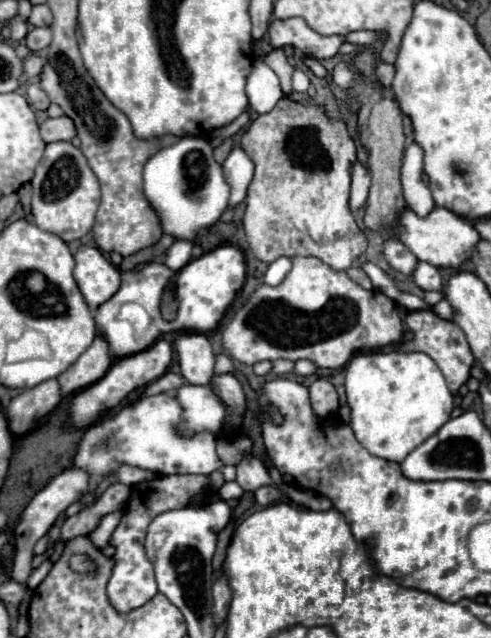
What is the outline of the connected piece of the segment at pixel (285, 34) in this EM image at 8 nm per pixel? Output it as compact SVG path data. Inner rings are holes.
M300 17L272 21L268 35L270 35L270 43L274 47L292 45L292 47L300 49L304 55L314 57L318 61L338 55L338 49L342 47L342 43L346 43L346 37L342 37L342 35L324 37L324 35L312 31Z

